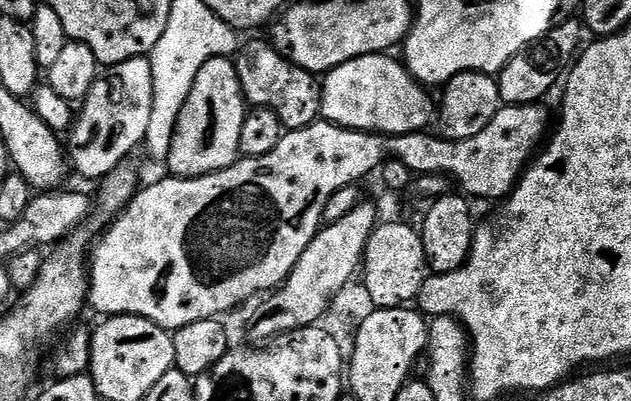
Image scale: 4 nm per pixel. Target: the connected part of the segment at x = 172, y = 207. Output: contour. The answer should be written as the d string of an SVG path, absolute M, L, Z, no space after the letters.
M540 103L500 105L497 108L497 111L492 116L489 114L464 139L441 139L427 130L424 130L424 132L420 131L420 129L414 129L405 135L386 136L366 131L352 131L349 127L339 127L337 123L317 121L311 123L309 127L297 127L281 134L278 145L274 145L274 149L270 149L270 153L266 153L262 157L254 157L253 159L240 157L237 158L234 165L230 165L226 169L215 171L209 175L199 175L193 179L167 177L168 179L160 179L157 183L150 184L149 187L141 186L136 194L132 196L132 200L124 208L124 211L117 219L113 219L108 224L106 230L95 240L94 246L91 248L87 302L90 304L90 307L93 307L100 314L100 317L107 317L109 315L137 315L138 317L146 317L169 333L174 333L186 325L194 325L194 321L224 317L227 311L232 311L235 307L242 306L247 299L252 299L255 295L260 294L260 296L263 296L265 293L277 290L280 284L287 279L288 274L294 269L298 257L302 257L302 253L306 253L306 245L310 245L310 241L315 237L316 232L320 230L324 218L324 209L330 201L330 197L334 197L334 193L338 193L338 189L359 184L361 182L359 179L366 178L376 166L377 170L389 157L395 160L395 162L401 163L407 171L411 171L413 176L416 177L425 175L447 176L465 196L471 197L473 200L475 200L474 198L496 199L495 201L503 200L512 192L517 179L523 174L533 153L541 146L545 136L549 134L550 123L548 127L548 115L543 111L543 106Z

